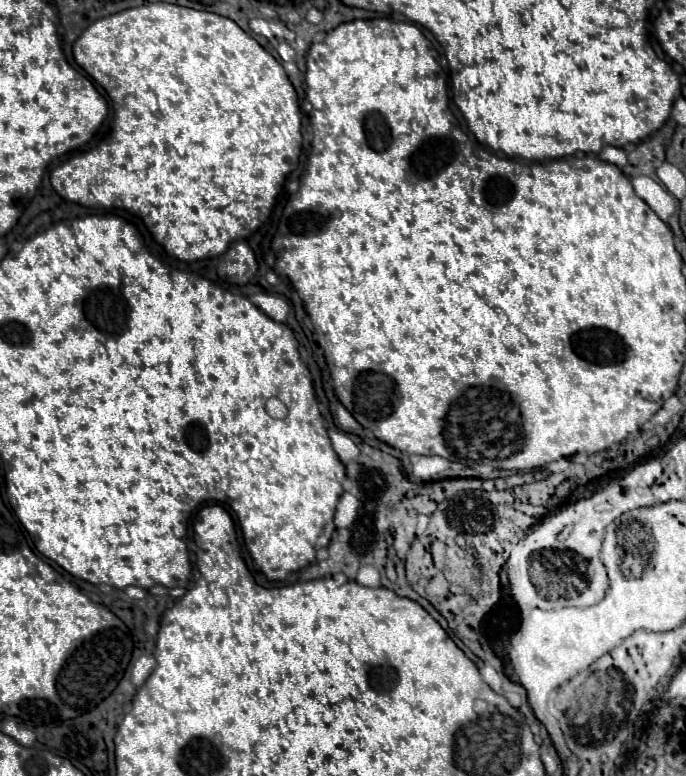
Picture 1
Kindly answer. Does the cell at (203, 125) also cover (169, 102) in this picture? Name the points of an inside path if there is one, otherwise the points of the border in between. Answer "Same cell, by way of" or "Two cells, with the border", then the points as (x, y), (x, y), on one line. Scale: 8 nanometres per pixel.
Same cell, by way of (183, 123)

